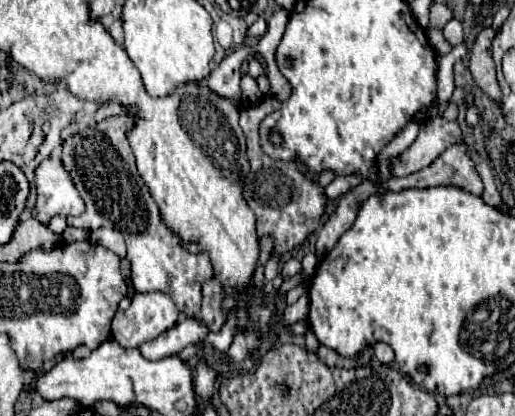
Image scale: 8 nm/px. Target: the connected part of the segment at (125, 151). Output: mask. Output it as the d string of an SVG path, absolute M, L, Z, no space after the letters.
M111 116L63 142L61 160L67 164L87 204L81 216L67 216L67 226L97 230L97 220L109 220L125 236L133 288L143 294L163 292L175 302L181 314L195 316L201 310L201 286L213 278L213 268L207 252L189 252L187 242L163 222L157 202L137 172L135 156L127 140L127 132L135 122L135 116Z

